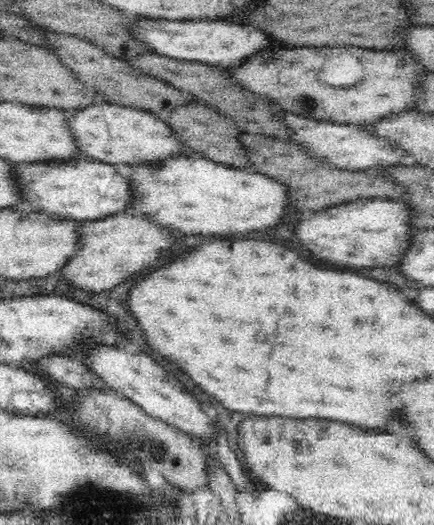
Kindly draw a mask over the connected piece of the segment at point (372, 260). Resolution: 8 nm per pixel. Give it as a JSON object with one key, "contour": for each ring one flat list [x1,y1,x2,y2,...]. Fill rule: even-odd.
{"contour":[[359,199,332,209,304,214,294,230,298,242,317,258,351,268,400,266,401,258,415,241,415,210,404,200]]}

